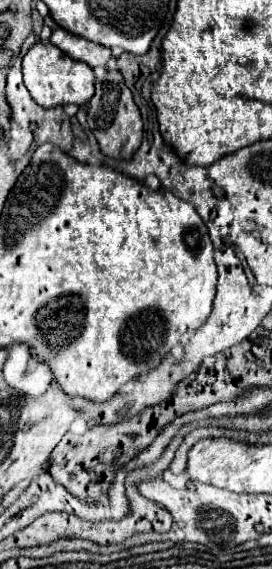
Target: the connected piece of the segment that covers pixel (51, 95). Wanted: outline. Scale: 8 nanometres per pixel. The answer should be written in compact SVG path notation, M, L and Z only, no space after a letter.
M35 43L23 57L23 83L29 89L35 103L45 109L63 107L69 103L77 107L87 105L95 93L93 81L95 81L93 69L87 63L67 57L51 43Z

